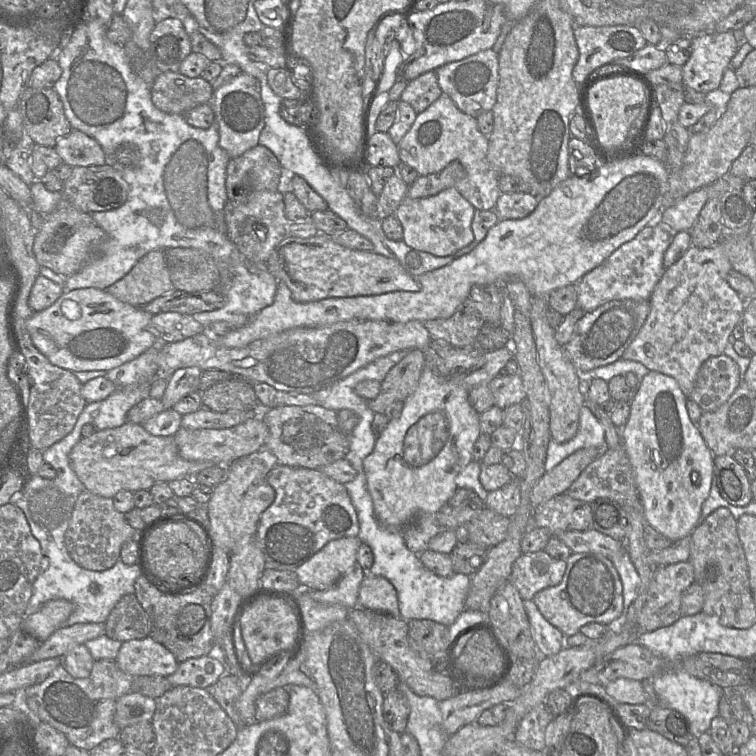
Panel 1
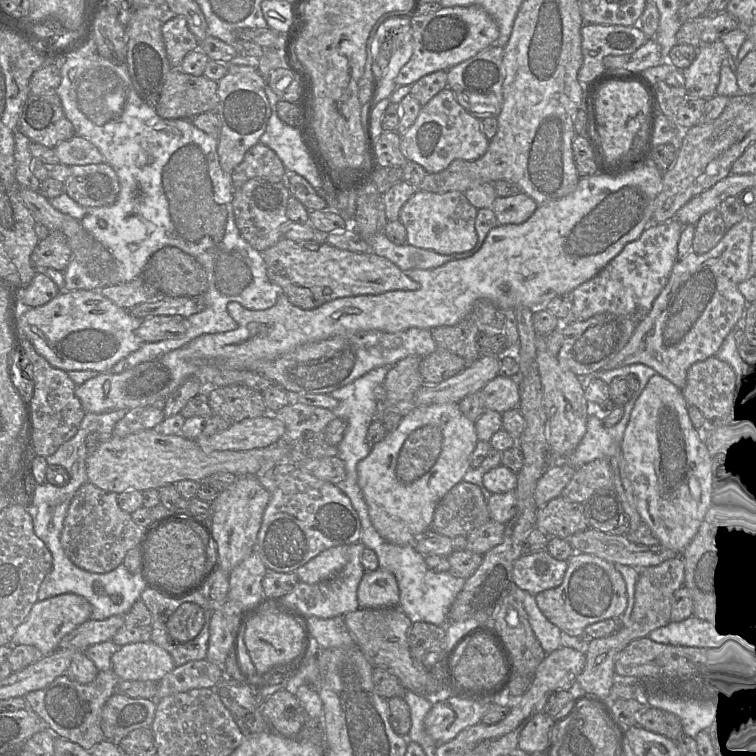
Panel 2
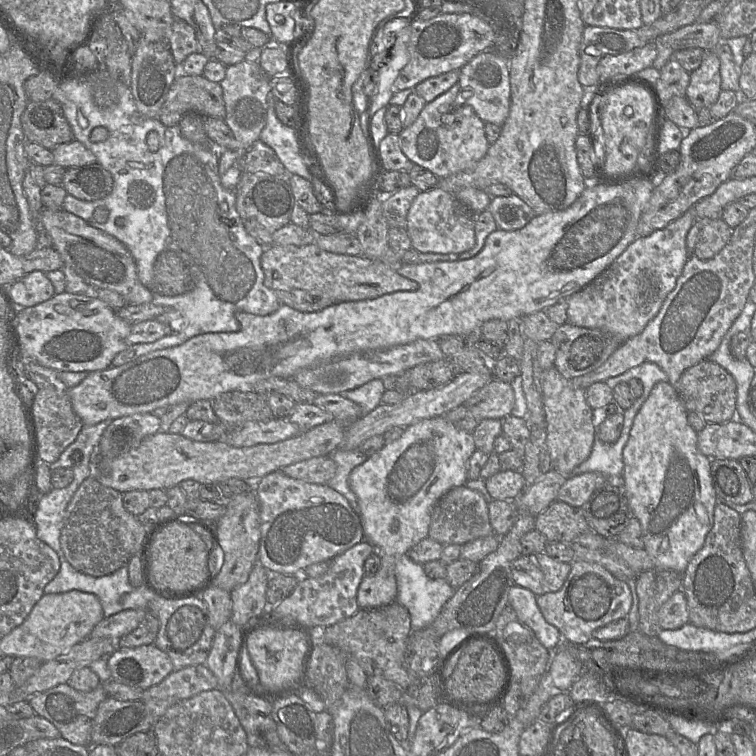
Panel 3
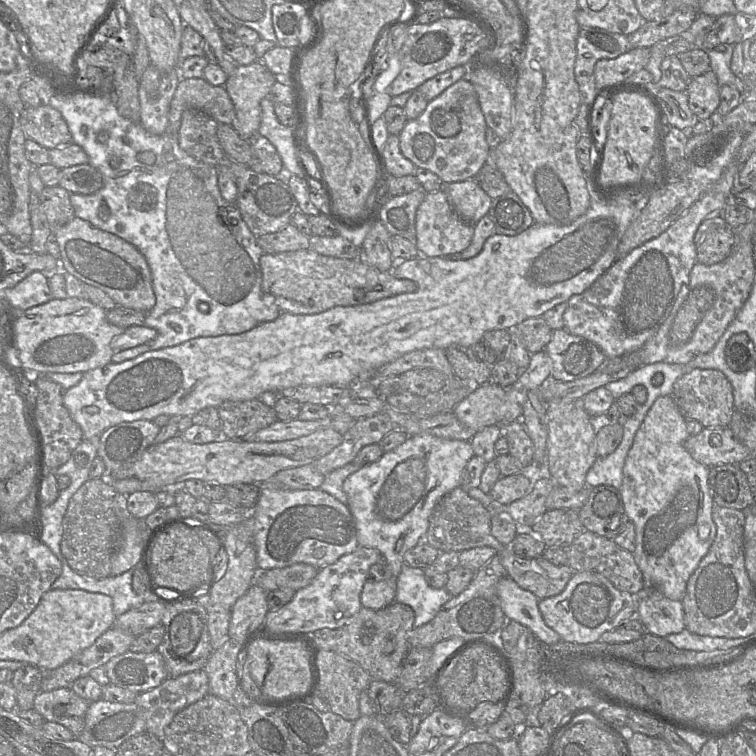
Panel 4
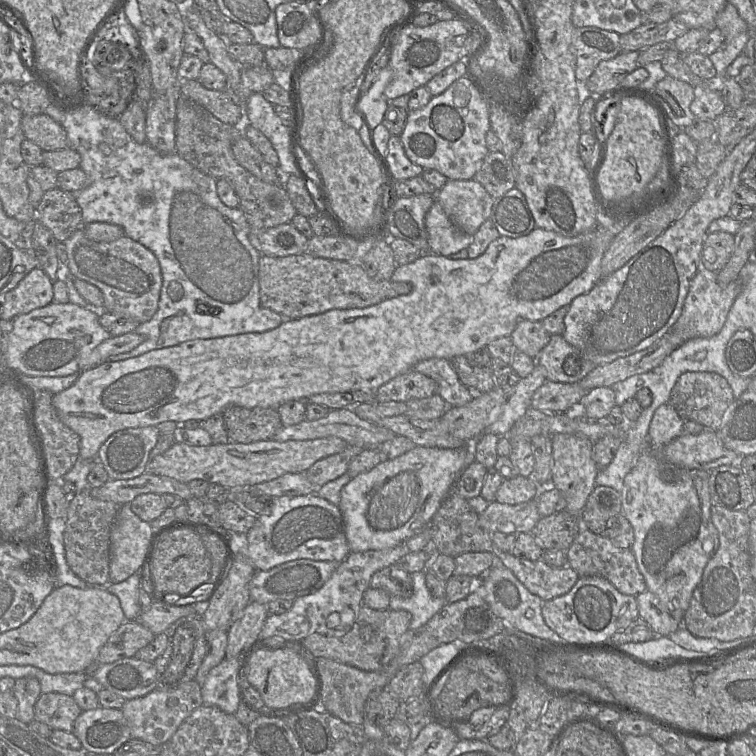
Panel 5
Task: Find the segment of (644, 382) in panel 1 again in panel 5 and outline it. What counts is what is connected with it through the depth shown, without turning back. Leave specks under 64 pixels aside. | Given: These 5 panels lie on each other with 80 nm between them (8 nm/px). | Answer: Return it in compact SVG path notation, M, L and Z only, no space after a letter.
M670 403L662 404L656 409L649 426L646 446L626 475L620 492L622 513L634 530L631 550L645 579L646 588L660 599L668 613L677 621L683 621L703 571L719 548L718 531L710 513L712 502L708 486L709 472L700 469L674 469L674 473L668 472L667 463L655 451L681 436L684 433L683 424L684 420Z

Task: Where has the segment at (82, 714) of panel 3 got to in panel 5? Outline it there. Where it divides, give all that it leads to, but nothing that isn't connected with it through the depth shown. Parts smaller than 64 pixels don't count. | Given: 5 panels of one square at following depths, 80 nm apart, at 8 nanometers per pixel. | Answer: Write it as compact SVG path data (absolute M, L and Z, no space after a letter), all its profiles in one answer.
M55 692L42 693L35 703L34 711L35 719L38 721L45 723L52 729L63 730L66 732L73 732L75 720L82 712L72 696Z

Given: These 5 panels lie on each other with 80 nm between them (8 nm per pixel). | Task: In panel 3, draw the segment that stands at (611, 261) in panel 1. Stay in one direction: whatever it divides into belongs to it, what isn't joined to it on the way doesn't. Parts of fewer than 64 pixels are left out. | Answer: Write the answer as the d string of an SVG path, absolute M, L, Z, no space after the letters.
M691 207L665 228L636 238L599 276L568 297L567 322L606 330L621 342L641 333L657 315L682 274L689 258L686 237L696 220L695 210Z

